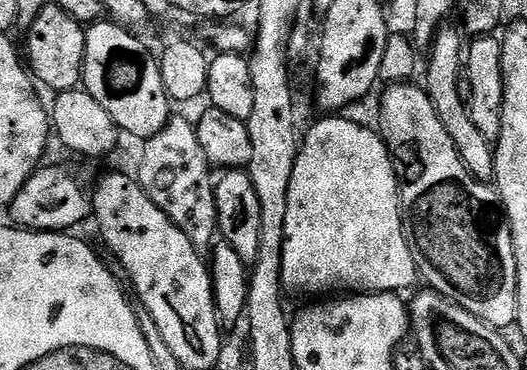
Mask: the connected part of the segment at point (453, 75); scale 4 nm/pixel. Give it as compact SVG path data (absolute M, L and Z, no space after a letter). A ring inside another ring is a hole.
M444 25L437 30L437 34L430 46L429 63L427 65L427 77L424 81L425 90L435 103L435 111L439 115L439 120L443 122L443 128L447 130L447 135L451 135L451 143L455 143L455 151L459 151L459 159L467 167L467 171L476 181L486 183L493 181L493 172L495 171L495 159L493 158L494 142L475 127L469 114L467 102L459 97L457 83L463 75L464 43L460 30L452 25Z

